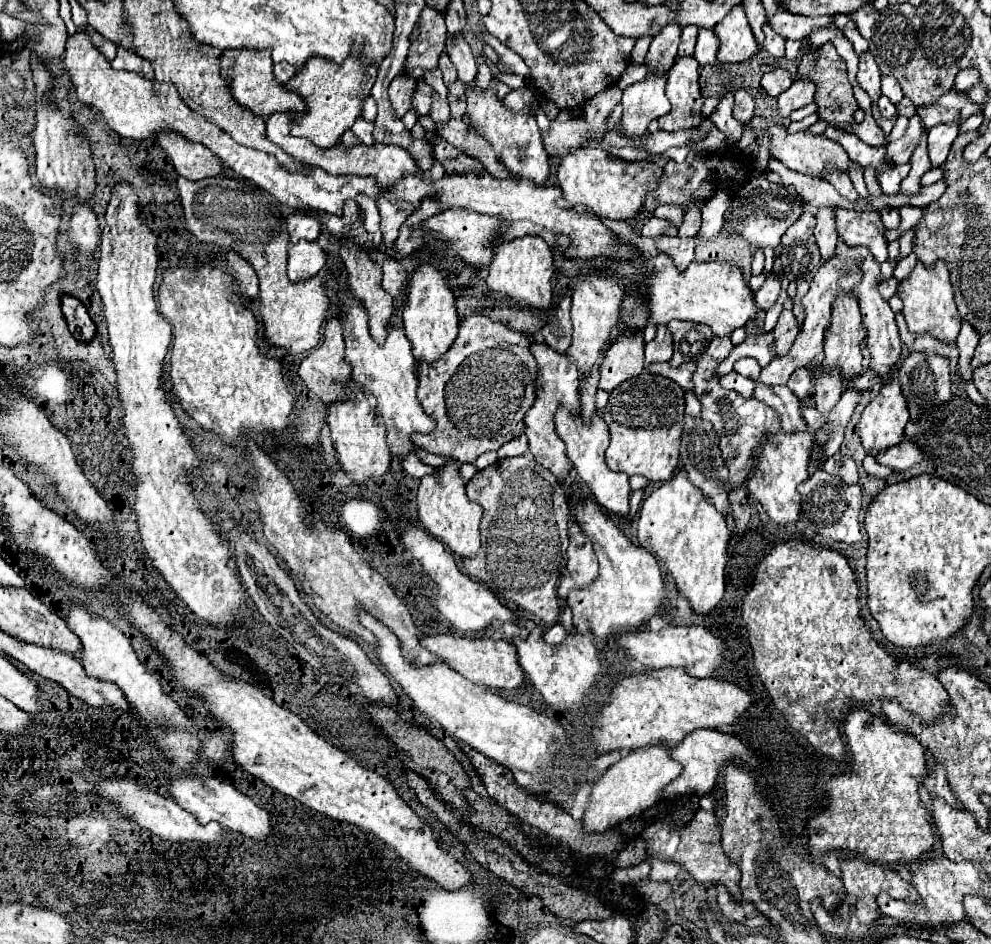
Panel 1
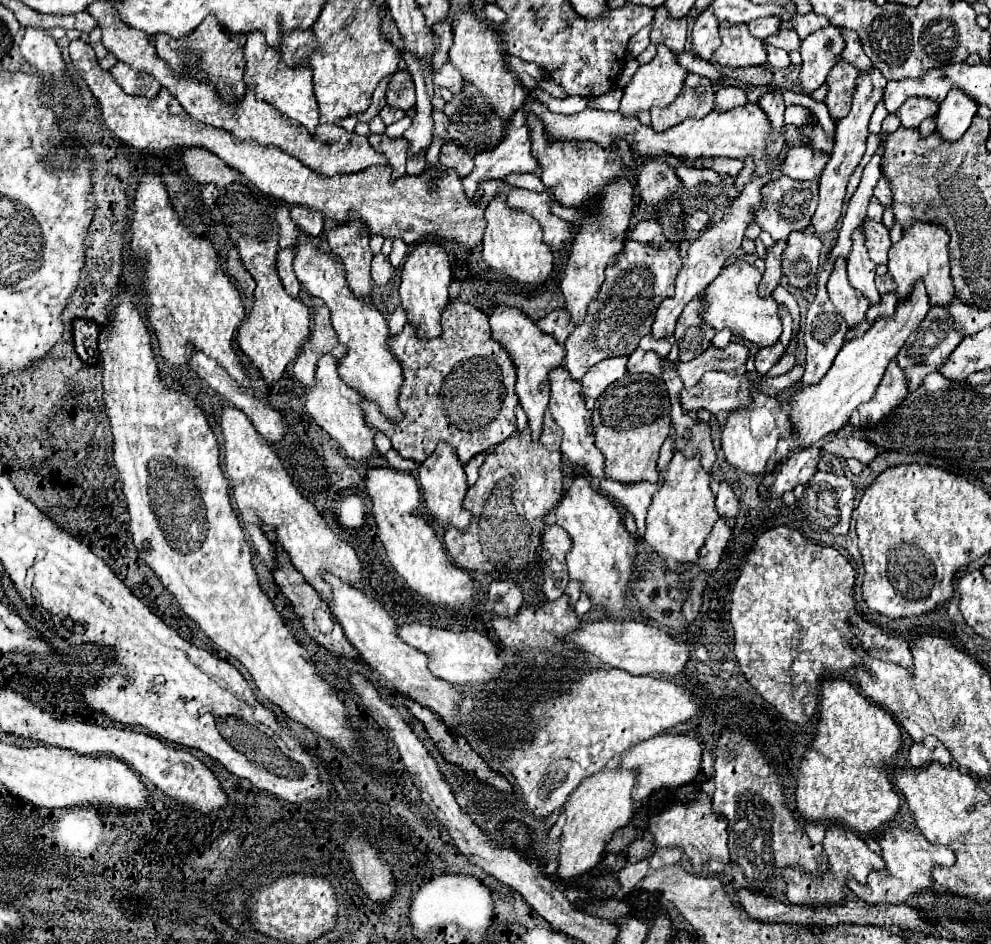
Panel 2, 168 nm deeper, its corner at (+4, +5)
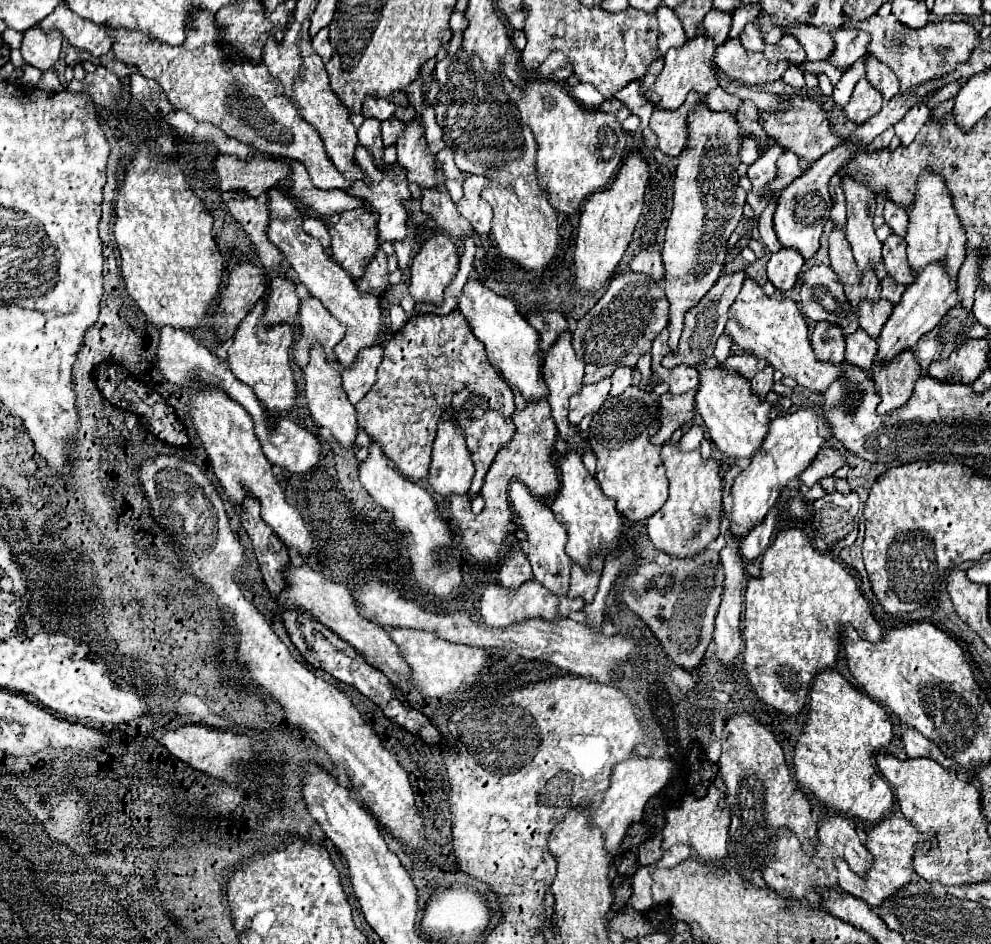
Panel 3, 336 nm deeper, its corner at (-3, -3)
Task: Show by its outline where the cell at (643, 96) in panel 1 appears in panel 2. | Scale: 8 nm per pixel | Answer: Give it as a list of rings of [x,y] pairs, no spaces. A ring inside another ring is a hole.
[[[659,44],[657,46],[657,56],[649,64],[639,66],[639,70],[635,72],[631,82],[625,86],[619,112],[625,118],[635,118],[639,112],[643,112],[643,110],[649,112],[653,106],[659,106],[659,108],[669,106],[675,100],[675,96],[681,92],[685,76],[687,76],[687,70],[677,64],[675,54],[665,44]]]

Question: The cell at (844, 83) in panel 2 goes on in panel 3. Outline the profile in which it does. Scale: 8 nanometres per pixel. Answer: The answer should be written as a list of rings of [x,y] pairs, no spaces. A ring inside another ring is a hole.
[[[862,78],[862,80],[854,86],[852,98],[850,98],[850,102],[844,106],[844,112],[846,112],[846,116],[848,116],[854,124],[862,124],[862,122],[868,120],[870,116],[878,114],[880,108],[882,108],[882,104],[884,104],[882,94],[880,94],[866,78]]]

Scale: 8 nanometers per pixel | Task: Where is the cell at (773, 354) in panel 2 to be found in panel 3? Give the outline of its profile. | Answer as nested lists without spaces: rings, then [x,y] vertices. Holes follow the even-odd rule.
[[[766,366],[762,372],[758,372],[750,380],[750,386],[752,386],[752,392],[760,398],[760,400],[764,400],[766,398],[766,394],[770,392],[770,388],[774,383],[773,380],[774,368],[770,368],[770,366]]]

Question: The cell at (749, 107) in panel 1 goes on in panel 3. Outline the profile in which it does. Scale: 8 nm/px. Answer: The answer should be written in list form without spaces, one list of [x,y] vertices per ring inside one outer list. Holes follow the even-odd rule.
[[[714,88],[706,94],[706,104],[710,104],[710,108],[714,108],[716,112],[722,112],[722,110],[728,110],[728,112],[736,112],[738,106],[742,104],[742,100],[738,96],[730,96],[726,94],[722,88]]]

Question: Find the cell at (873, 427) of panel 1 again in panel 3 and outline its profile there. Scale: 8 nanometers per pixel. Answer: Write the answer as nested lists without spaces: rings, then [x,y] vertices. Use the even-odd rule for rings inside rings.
[[[912,350],[894,356],[894,360],[874,360],[872,380],[882,398],[878,410],[882,414],[900,408],[910,398],[916,380],[920,378],[920,364],[914,360]]]

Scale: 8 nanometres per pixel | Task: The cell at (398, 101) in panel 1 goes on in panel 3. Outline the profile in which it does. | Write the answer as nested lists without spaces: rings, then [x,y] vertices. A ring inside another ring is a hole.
[[[388,118],[380,126],[382,126],[382,140],[384,140],[386,146],[392,146],[396,142],[398,132],[402,132],[402,128],[404,128],[404,124],[400,120],[396,120],[396,118]]]

